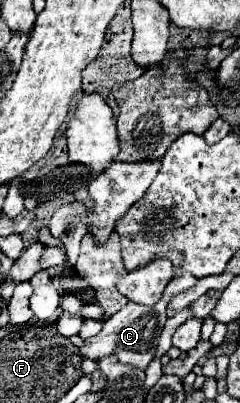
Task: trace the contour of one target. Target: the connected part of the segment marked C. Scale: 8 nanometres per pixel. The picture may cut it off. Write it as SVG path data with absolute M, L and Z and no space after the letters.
M181 271L179 275L175 275L169 281L169 285L163 291L163 297L155 305L147 307L147 305L139 305L139 303L129 301L121 311L117 311L113 317L109 317L105 321L105 327L103 327L103 331L99 335L95 335L95 337L85 341L85 345L79 349L81 355L85 359L103 359L103 357L115 355L123 365L135 365L137 369L145 369L151 363L153 355L155 355L155 349L157 349L157 343L159 343L159 335L163 331L163 325L165 325L165 319L167 319L165 317L167 303L177 293L189 289L193 283L195 283L195 279L189 273Z

